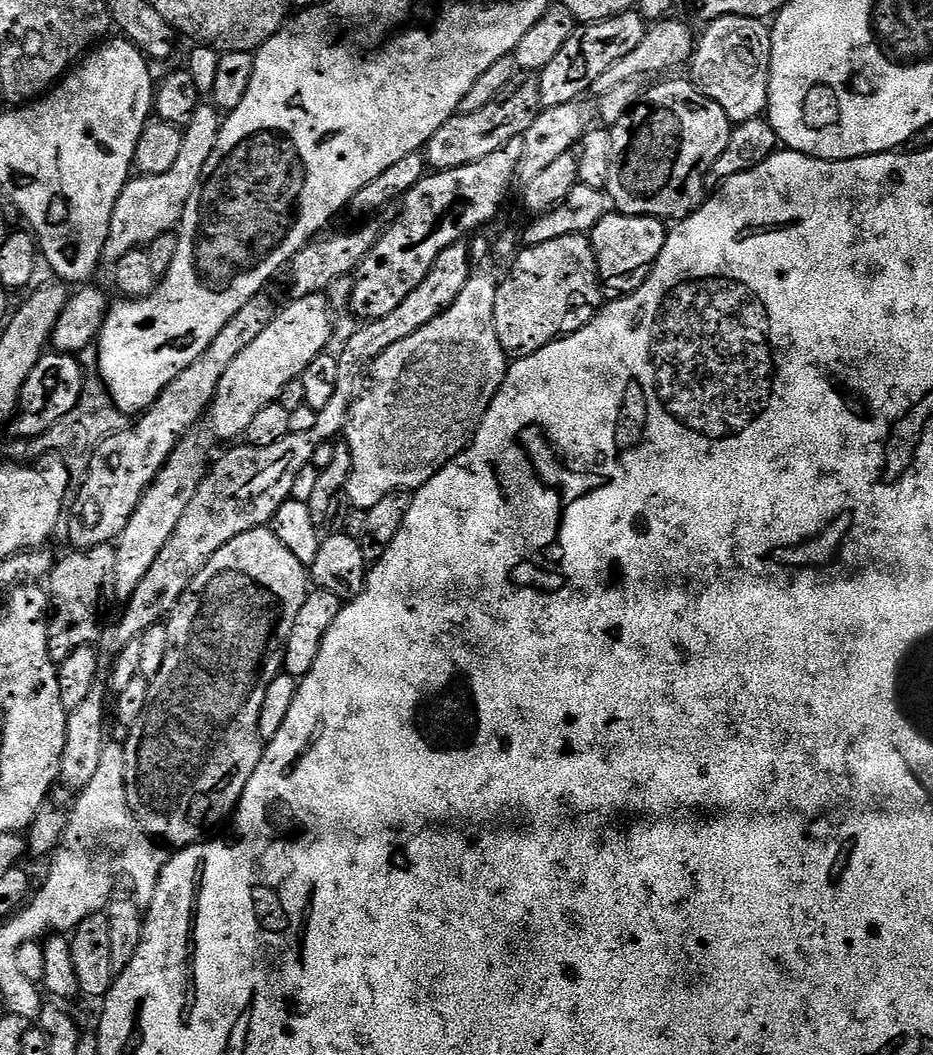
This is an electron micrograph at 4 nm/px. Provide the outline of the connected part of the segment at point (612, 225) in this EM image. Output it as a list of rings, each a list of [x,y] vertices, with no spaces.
[[[608,211],[602,222],[598,222],[598,226],[594,226],[590,233],[596,269],[603,287],[620,288],[624,284],[623,276],[651,269],[658,254],[662,254],[662,246],[666,246],[669,231],[669,225],[658,216],[631,216],[625,212]]]

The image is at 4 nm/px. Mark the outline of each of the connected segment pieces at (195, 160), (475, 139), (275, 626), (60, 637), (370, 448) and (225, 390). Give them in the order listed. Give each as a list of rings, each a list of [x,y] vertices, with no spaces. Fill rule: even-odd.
[[[202,102],[198,110],[188,119],[183,129],[182,150],[174,166],[166,170],[166,174],[157,176],[137,175],[125,184],[122,194],[118,194],[112,221],[108,227],[108,241],[104,247],[104,260],[117,262],[130,250],[152,244],[154,238],[173,231],[184,218],[186,202],[190,194],[198,186],[202,178],[202,170],[206,170],[206,162],[210,162],[210,154],[214,154],[214,146],[218,146],[218,134],[222,123],[222,113],[215,104]]]
[[[517,71],[516,76],[510,78],[508,85],[498,93],[498,98],[494,98],[494,102],[482,106],[482,110],[474,110],[474,114],[457,112],[455,116],[442,122],[438,130],[434,130],[422,149],[427,167],[445,172],[458,170],[458,166],[470,166],[470,162],[482,162],[486,154],[502,150],[502,146],[506,146],[510,138],[523,137],[543,108],[539,75],[535,72]]]
[[[265,526],[250,530],[246,534],[238,534],[238,538],[226,542],[226,546],[222,546],[222,550],[218,550],[218,554],[214,554],[210,562],[206,562],[198,578],[190,582],[186,594],[182,594],[178,606],[167,621],[170,646],[166,650],[166,662],[162,662],[162,670],[158,670],[158,674],[151,677],[146,710],[135,728],[127,733],[128,741],[123,741],[122,744],[129,808],[141,831],[151,836],[154,841],[163,842],[168,846],[176,844],[177,849],[187,848],[189,844],[201,843],[209,835],[208,828],[218,827],[224,819],[227,821],[240,805],[240,799],[246,790],[246,782],[254,778],[254,770],[258,770],[258,762],[264,757],[266,742],[262,738],[259,726],[259,719],[262,718],[262,702],[266,699],[266,692],[270,690],[270,682],[274,682],[274,678],[278,678],[284,672],[286,646],[290,642],[290,634],[294,634],[294,622],[298,622],[298,614],[302,614],[302,606],[309,591],[309,569],[302,562],[298,562],[298,558],[294,558],[294,554],[290,554],[290,550],[282,546],[282,542],[278,542],[271,527]]]
[[[112,544],[69,551],[65,560],[53,563],[46,588],[50,593],[50,623],[48,649],[52,659],[59,662],[70,658],[79,648],[91,648],[103,641],[110,627],[108,615],[117,603],[114,576],[118,574],[118,558]]]
[[[474,274],[454,306],[434,318],[434,322],[422,326],[422,330],[410,334],[410,338],[394,342],[390,350],[372,363],[367,377],[368,389],[365,392],[363,389],[352,401],[348,423],[342,432],[352,458],[346,494],[353,508],[367,510],[391,492],[423,489],[438,470],[468,449],[476,437],[486,418],[486,410],[490,410],[490,402],[494,402],[506,378],[510,363],[502,350],[502,342],[498,342],[498,330],[494,326],[497,287],[498,280],[494,277]]]
[[[315,292],[301,300],[292,300],[288,305],[277,311],[275,318],[234,358],[234,363],[228,367],[226,374],[222,374],[222,382],[218,382],[216,397],[212,399],[210,409],[210,420],[212,416],[212,432],[220,440],[232,440],[235,436],[243,437],[248,431],[250,422],[258,414],[258,410],[266,410],[266,406],[277,403],[280,398],[280,391],[290,382],[300,379],[300,375],[314,362],[314,358],[325,355],[325,348],[333,333],[334,315],[328,309],[330,304],[327,295]]]

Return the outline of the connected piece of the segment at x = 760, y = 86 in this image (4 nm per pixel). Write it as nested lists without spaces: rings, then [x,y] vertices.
[[[723,16],[707,25],[704,36],[696,41],[696,51],[690,61],[690,79],[698,91],[706,94],[732,119],[733,125],[755,116],[764,116],[768,106],[770,86],[770,54],[772,34],[762,20]]]

